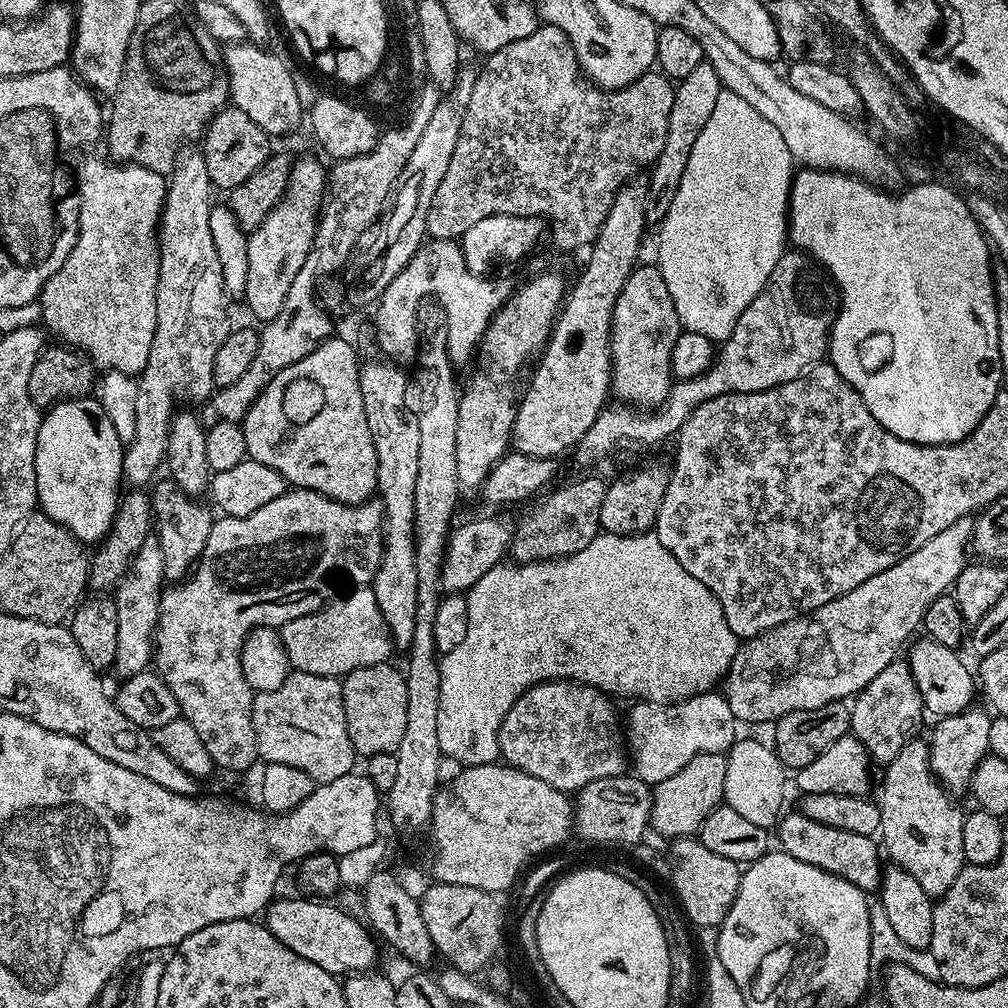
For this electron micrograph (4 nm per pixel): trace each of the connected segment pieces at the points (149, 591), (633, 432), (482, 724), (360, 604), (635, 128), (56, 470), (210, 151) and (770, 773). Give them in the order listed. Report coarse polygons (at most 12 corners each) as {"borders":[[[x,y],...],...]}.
{"borders":[[[149,535],[114,589],[127,678],[154,660],[164,559]],[[785,251],[704,373],[662,403],[609,403],[582,467],[671,441],[702,402],[770,390],[825,359],[834,304]],[[655,531],[486,570],[438,746],[501,759],[535,684],[674,704],[741,641]],[[368,586],[279,633],[289,665],[343,678],[394,652]],[[552,24],[485,59],[468,104],[524,110],[540,168],[504,210],[591,245],[662,154],[675,93],[582,75]],[[99,399],[43,413],[39,511],[81,544],[120,505],[124,449]],[[227,105],[200,149],[213,187],[237,188],[267,163],[271,137]],[[738,738],[726,754],[723,803],[773,829],[786,769],[768,747]]]}

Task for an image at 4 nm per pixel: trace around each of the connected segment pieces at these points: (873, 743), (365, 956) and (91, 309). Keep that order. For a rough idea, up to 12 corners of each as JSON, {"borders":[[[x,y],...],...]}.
{"borders":[[[897,663],[850,706],[851,733],[875,763],[908,743],[924,712]],[[273,899],[282,946],[340,978],[363,974],[377,941],[332,902]],[[96,160],[47,331],[136,376],[156,330],[155,167]]]}

